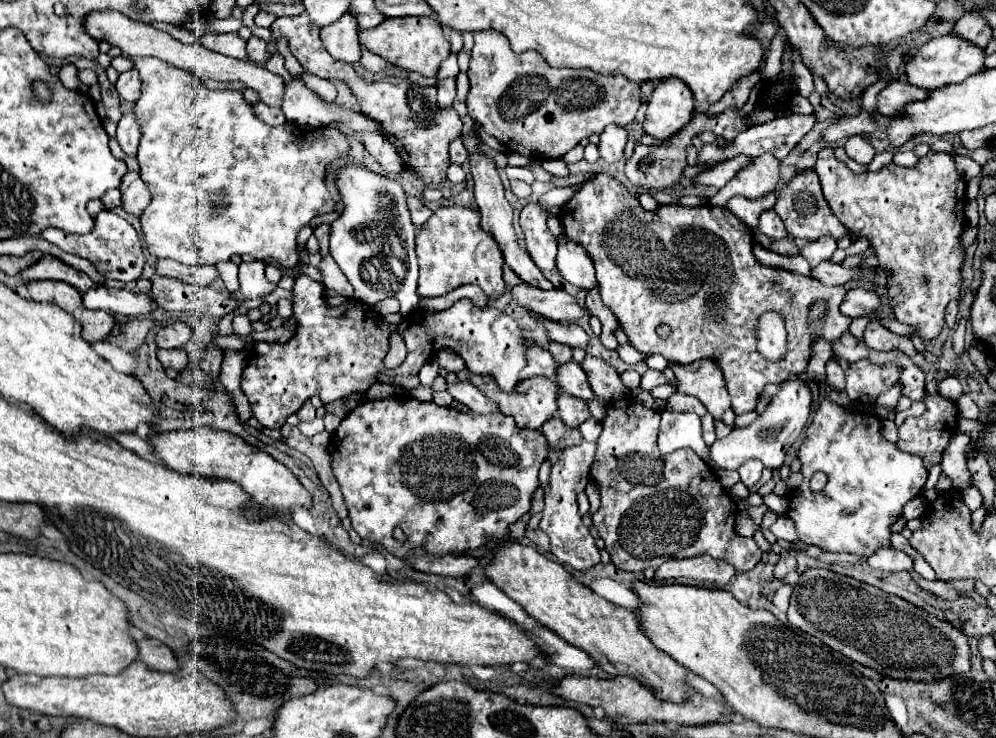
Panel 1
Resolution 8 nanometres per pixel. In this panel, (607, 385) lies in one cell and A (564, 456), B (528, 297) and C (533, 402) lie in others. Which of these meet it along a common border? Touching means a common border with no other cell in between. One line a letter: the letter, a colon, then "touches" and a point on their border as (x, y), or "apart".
A: apart
B: apart
C: apart

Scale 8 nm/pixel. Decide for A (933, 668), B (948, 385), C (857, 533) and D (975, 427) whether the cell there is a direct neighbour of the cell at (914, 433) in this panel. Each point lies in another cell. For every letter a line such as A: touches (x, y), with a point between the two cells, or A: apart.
A: apart
B: touches (946, 398)
C: touches (913, 454)
D: touches (957, 422)

